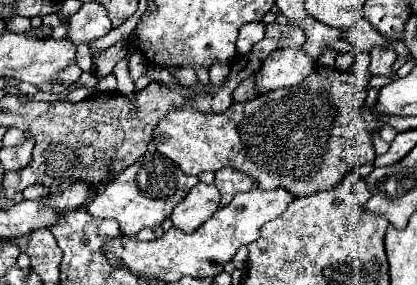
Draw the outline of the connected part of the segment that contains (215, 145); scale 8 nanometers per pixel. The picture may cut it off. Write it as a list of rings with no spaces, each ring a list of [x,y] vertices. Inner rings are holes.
[[[317,67],[315,73],[303,79],[299,85],[275,89],[245,103],[233,103],[225,113],[205,115],[195,111],[193,107],[173,109],[155,127],[153,141],[157,145],[157,151],[175,161],[187,175],[199,175],[201,171],[219,171],[221,167],[233,167],[241,173],[255,177],[261,189],[283,187],[295,193],[297,197],[333,189],[347,175],[347,171],[351,171],[357,165],[375,161],[373,139],[361,119],[361,97],[357,97],[355,75],[351,71],[337,71],[329,67]],[[317,145],[319,155],[307,153],[315,151]]]

